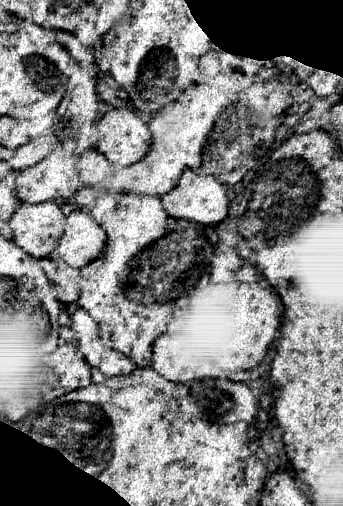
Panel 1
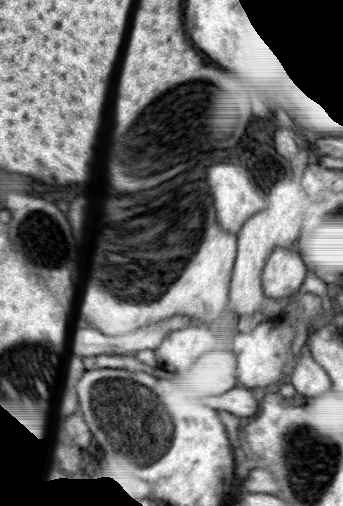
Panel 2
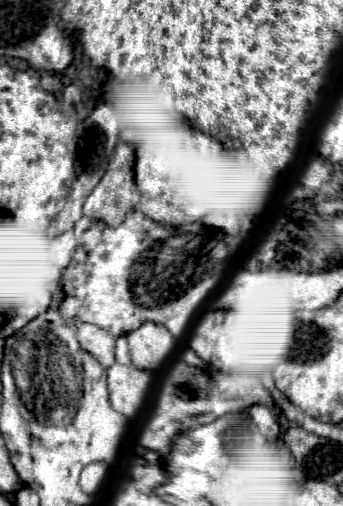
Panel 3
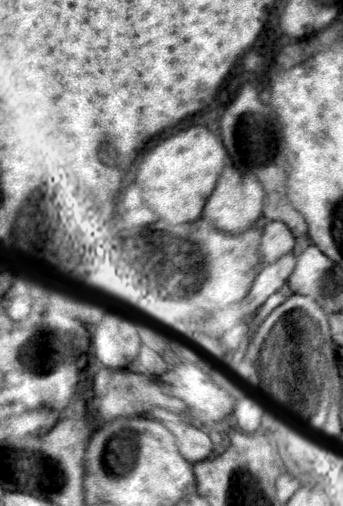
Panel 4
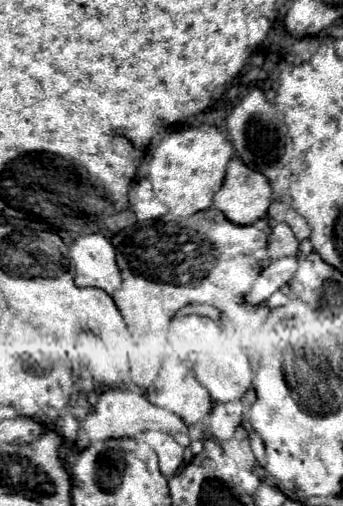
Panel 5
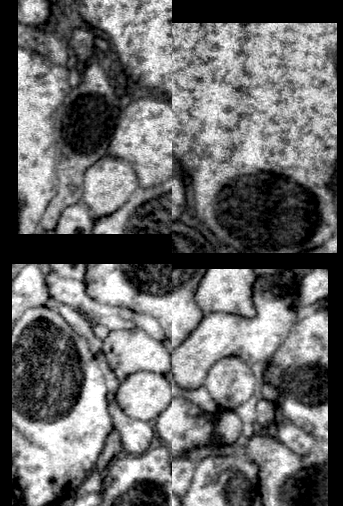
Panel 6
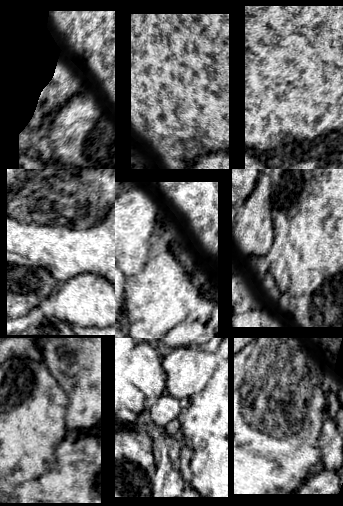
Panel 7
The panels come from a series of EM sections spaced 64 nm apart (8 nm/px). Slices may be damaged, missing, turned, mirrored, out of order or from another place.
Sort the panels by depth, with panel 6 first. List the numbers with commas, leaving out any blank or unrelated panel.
6, 2, 4, 5, 1, 7, 3

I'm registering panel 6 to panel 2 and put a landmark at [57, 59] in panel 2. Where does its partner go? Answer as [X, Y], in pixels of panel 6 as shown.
[217, 45]

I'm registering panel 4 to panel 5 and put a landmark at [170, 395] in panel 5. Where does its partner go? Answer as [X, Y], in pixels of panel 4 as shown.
[189, 390]

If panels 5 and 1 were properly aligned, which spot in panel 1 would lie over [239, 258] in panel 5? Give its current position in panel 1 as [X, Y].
[122, 319]

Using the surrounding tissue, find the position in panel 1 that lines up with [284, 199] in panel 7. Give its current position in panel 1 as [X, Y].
[200, 393]

